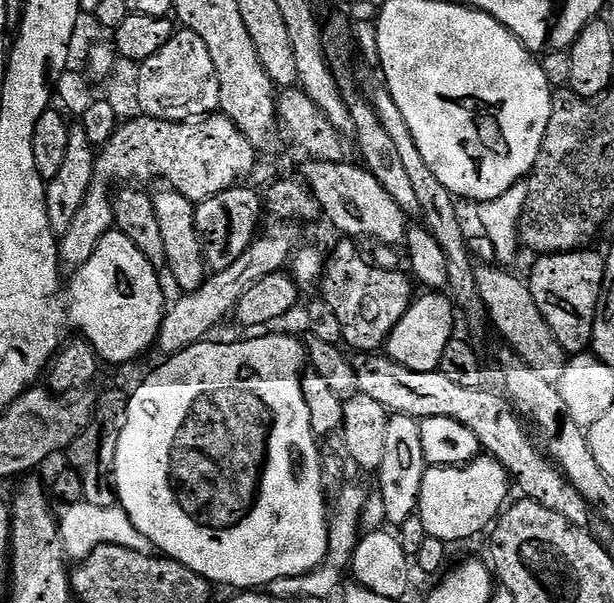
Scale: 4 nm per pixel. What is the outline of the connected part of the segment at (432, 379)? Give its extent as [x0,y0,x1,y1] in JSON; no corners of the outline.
[352,352,592,528]

